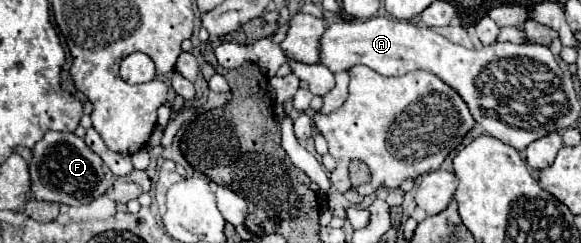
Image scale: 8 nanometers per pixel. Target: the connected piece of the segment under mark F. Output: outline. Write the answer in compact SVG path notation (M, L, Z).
M45 133L43 141L33 147L33 161L29 163L29 169L33 177L31 195L35 199L57 201L65 205L87 205L95 197L103 195L113 183L113 173L103 163L103 159L73 133Z

